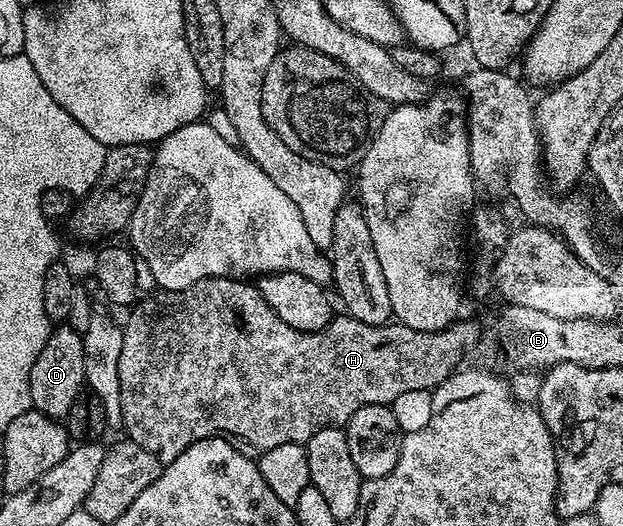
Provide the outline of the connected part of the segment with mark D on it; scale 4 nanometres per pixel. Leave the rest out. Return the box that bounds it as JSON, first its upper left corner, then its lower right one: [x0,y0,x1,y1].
[30,324,85,419]

